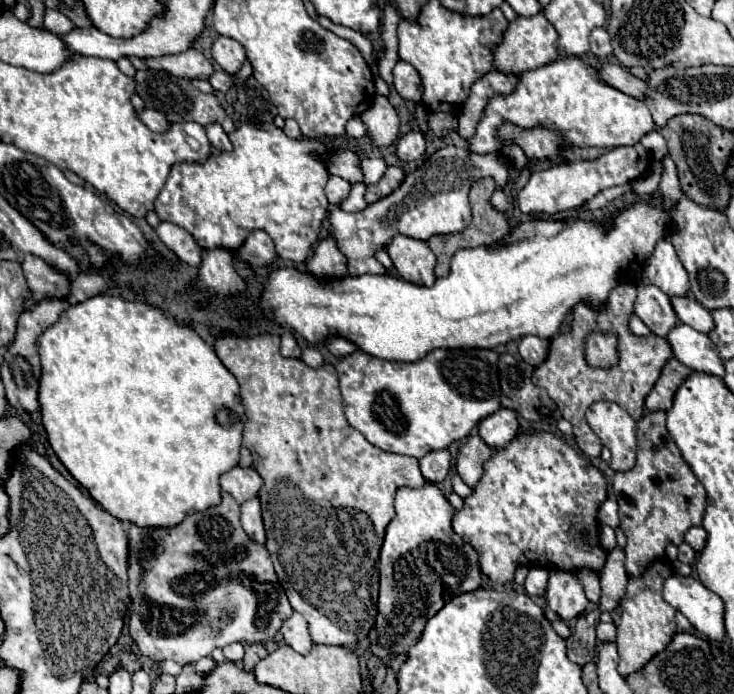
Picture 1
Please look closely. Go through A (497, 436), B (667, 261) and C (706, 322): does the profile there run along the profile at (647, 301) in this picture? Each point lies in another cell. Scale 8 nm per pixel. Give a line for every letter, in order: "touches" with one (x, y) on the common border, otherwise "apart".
A: apart
B: touches (656, 287)
C: touches (674, 309)

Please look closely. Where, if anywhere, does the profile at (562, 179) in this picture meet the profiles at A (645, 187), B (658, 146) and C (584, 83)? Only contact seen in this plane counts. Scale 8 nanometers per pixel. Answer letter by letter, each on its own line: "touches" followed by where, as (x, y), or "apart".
A: touches (644, 174)
B: touches (647, 150)
C: touches (626, 145)

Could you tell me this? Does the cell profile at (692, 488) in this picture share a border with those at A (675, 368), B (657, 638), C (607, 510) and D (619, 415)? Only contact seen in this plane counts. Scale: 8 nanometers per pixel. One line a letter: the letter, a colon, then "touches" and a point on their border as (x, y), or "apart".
A: touches (658, 409)
B: touches (645, 569)
C: touches (618, 508)
D: touches (636, 451)

